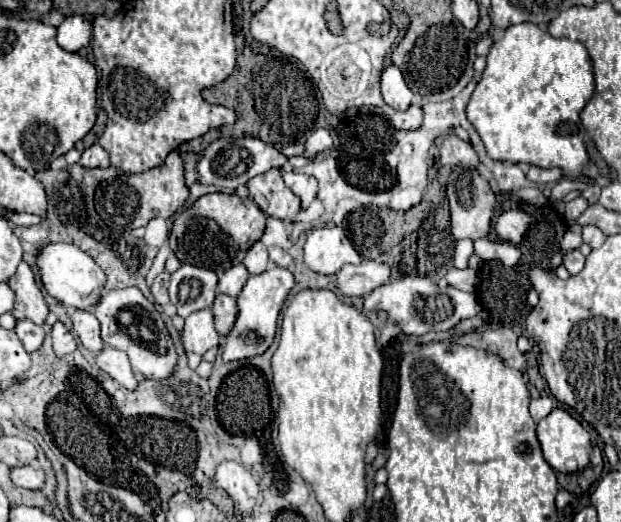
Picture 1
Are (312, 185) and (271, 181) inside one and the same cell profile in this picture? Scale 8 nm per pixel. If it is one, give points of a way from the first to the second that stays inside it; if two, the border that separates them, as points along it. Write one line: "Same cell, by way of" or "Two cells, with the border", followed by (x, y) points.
Two cells, with the border (281, 173), (283, 181), (286, 183), (286, 186), (290, 188), (290, 190), (301, 200), (301, 210)

